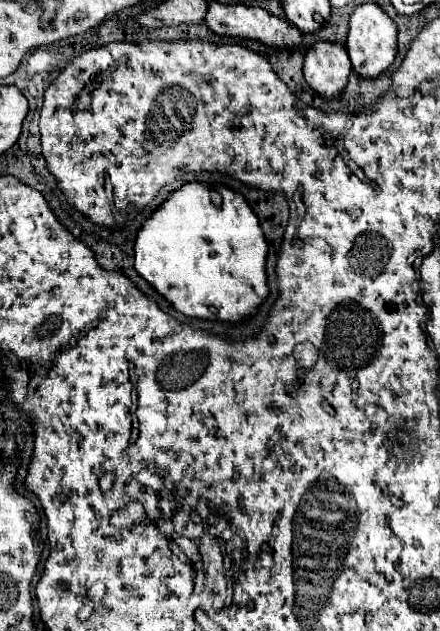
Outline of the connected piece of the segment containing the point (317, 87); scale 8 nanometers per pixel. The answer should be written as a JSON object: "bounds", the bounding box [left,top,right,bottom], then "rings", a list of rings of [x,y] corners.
{"bounds":[303,41,351,99],"rings":[[[321,41],[307,49],[303,71],[305,81],[321,99],[335,99],[347,85],[351,59],[343,45]]]}

